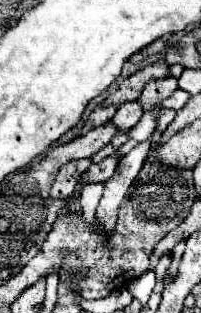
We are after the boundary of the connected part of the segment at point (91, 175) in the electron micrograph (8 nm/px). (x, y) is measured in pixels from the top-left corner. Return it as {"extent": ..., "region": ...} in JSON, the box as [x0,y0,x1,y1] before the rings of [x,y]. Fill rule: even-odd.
{"extent":[79,154,121,186],"region":[[[111,154],[111,156],[107,156],[107,158],[103,158],[99,164],[91,164],[89,170],[87,170],[87,172],[81,176],[81,180],[79,180],[81,186],[107,182],[107,180],[113,176],[113,172],[115,172],[119,160],[121,160],[119,154]]]}

